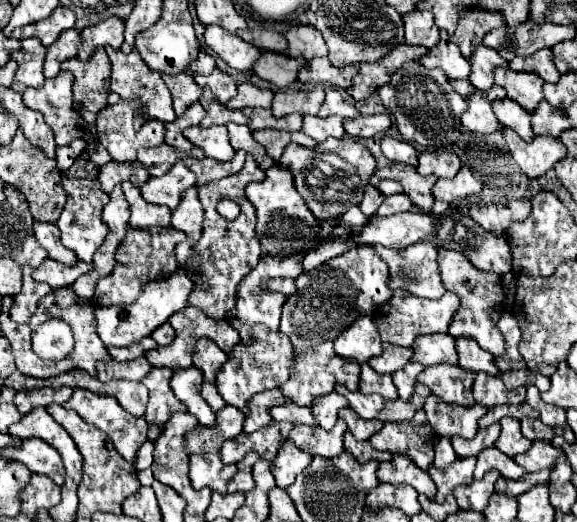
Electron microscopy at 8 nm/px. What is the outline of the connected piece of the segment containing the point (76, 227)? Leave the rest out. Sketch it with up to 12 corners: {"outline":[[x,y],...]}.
{"outline":[[76,158],[62,172],[62,244],[92,262],[108,226],[98,168]]}

